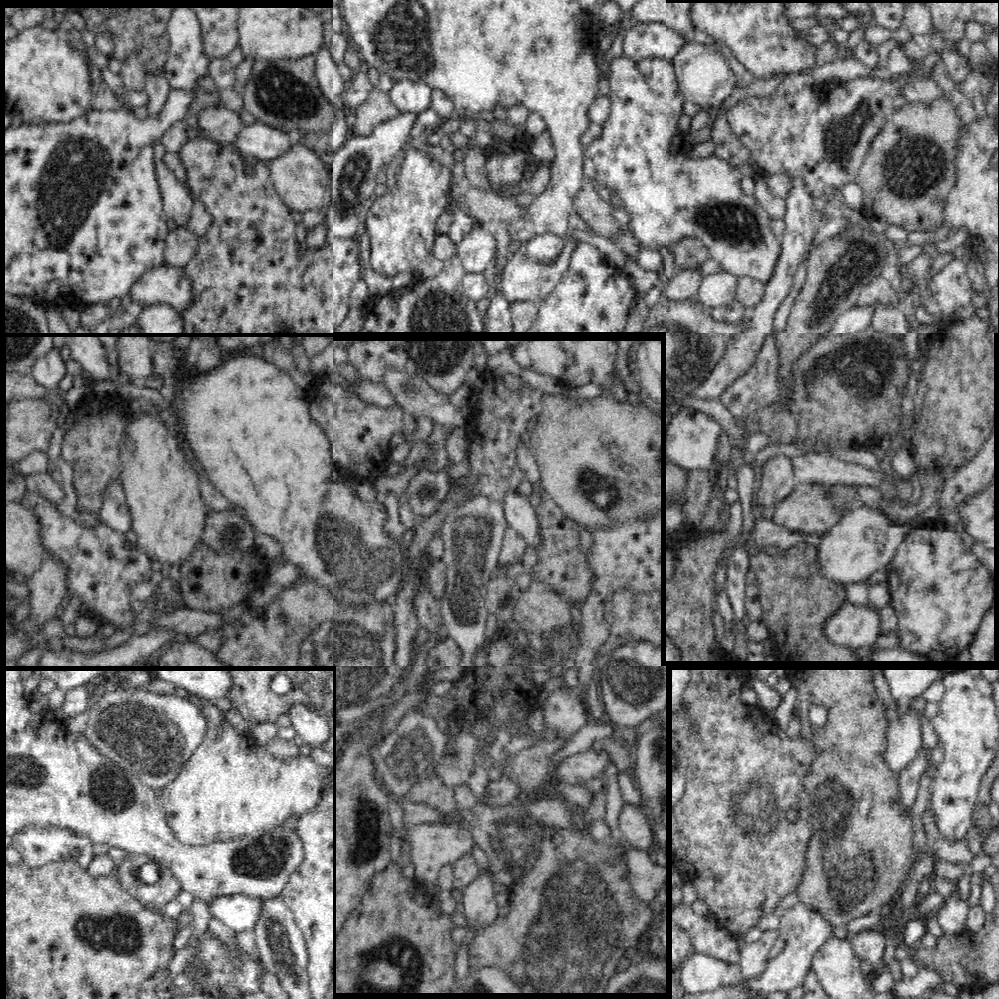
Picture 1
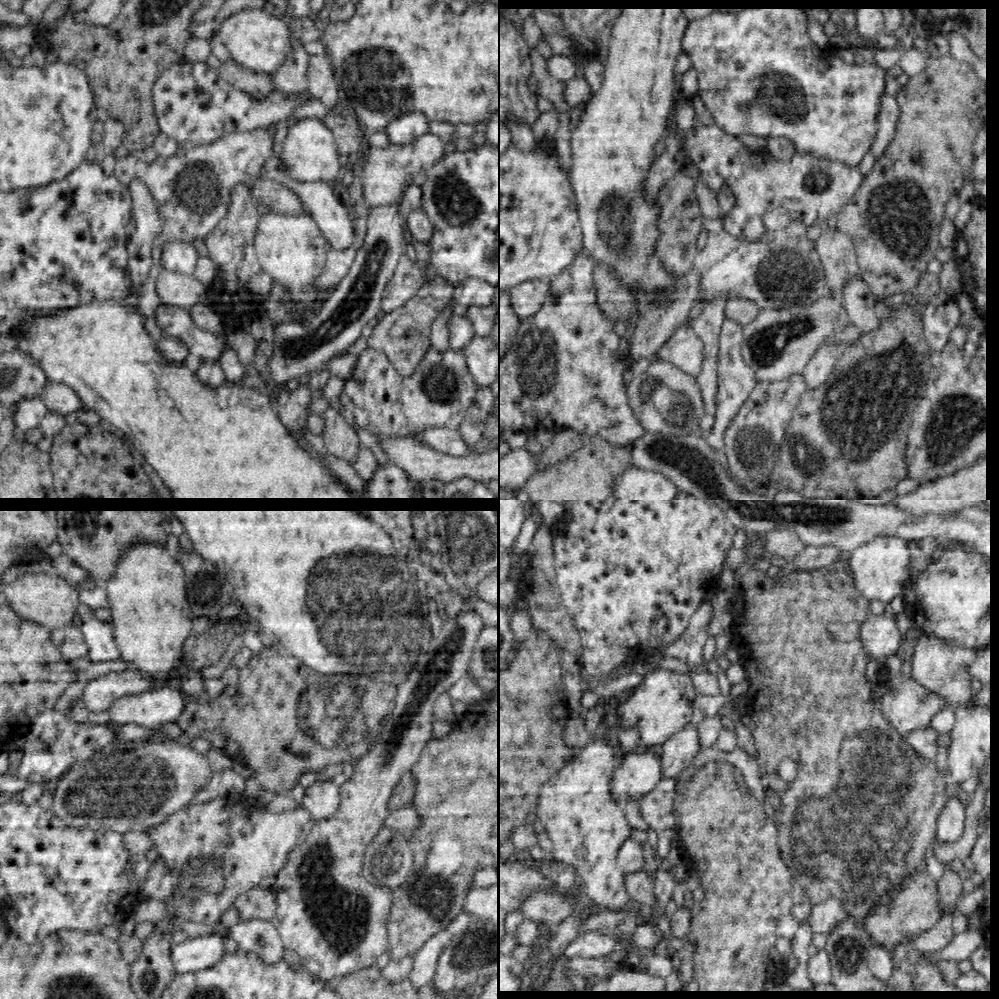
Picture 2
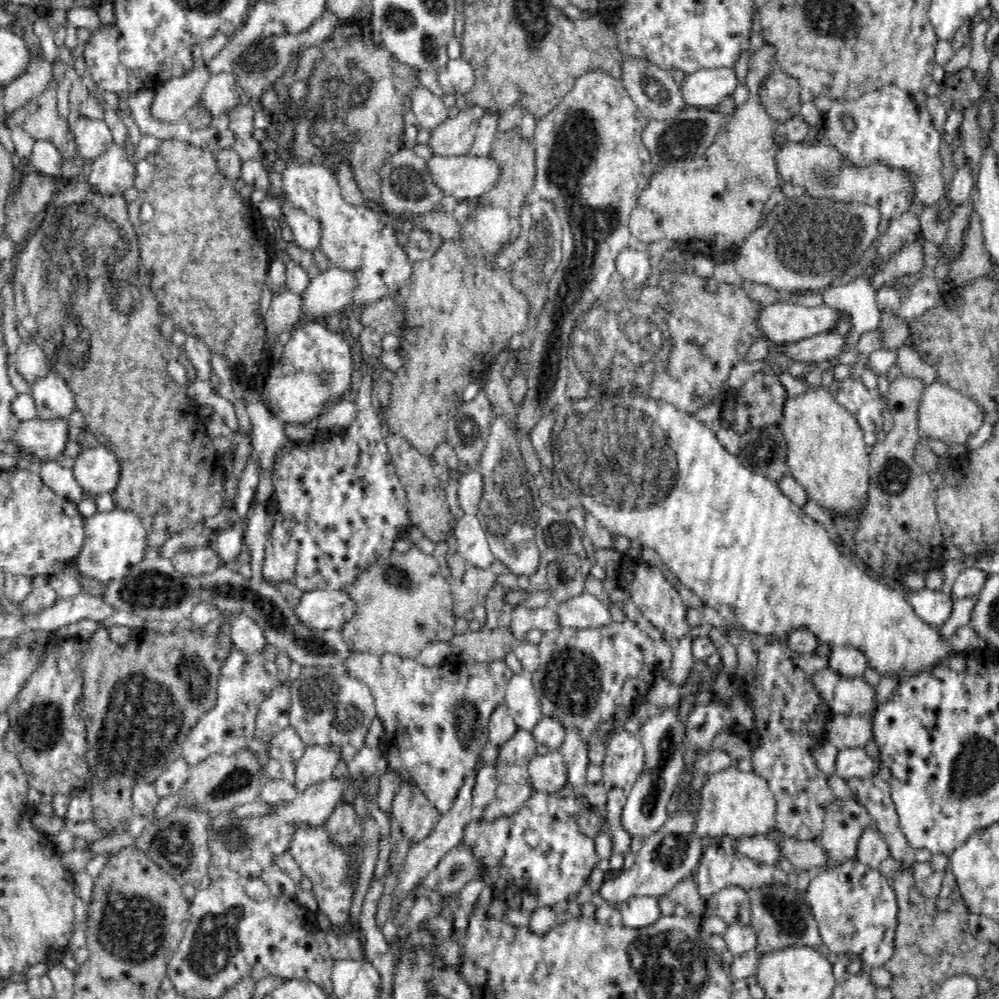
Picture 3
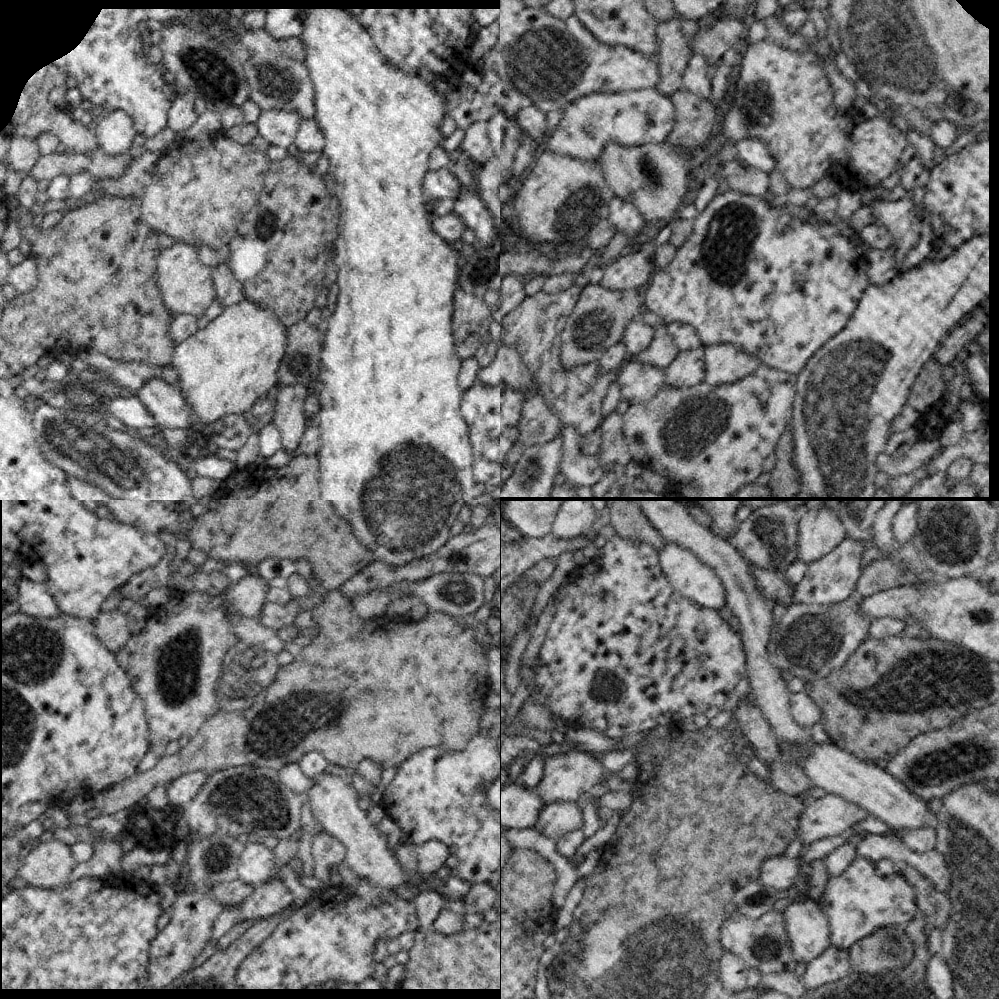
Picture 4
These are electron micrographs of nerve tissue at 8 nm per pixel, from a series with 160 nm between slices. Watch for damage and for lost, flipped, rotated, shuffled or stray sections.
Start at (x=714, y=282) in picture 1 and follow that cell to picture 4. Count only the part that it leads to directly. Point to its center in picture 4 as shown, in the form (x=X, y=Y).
(x=820, y=531)

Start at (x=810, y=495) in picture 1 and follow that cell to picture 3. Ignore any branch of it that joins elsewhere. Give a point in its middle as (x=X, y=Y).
(x=201, y=560)

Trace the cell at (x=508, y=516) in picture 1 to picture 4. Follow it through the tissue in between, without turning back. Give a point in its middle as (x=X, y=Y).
(x=577, y=514)

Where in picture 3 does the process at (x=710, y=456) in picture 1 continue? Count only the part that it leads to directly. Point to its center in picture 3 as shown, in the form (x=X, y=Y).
(x=322, y=609)

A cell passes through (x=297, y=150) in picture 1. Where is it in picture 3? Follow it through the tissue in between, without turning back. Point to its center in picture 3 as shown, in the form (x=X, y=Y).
(x=733, y=803)

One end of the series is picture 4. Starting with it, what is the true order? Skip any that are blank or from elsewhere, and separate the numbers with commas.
4, 2, 3, 1

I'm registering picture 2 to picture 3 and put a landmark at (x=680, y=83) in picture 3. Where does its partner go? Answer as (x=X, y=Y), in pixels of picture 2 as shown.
(x=239, y=962)

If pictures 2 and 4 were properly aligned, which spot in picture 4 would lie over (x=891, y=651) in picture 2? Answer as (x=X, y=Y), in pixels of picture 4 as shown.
(x=761, y=886)

